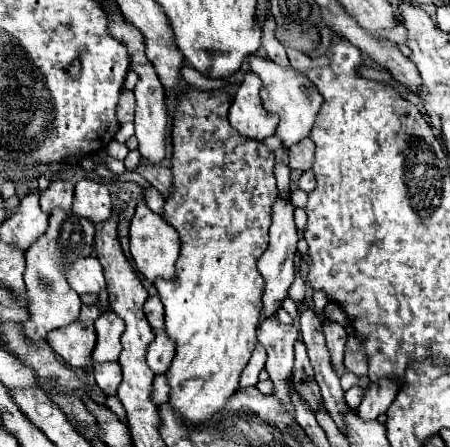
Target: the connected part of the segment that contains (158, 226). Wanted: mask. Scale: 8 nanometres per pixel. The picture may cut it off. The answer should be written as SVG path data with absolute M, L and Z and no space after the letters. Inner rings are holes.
M144 202L138 204L136 214L130 222L130 254L138 272L146 280L150 282L156 282L158 278L174 280L176 260L180 254L180 236L168 222L164 222L158 214L154 214Z

